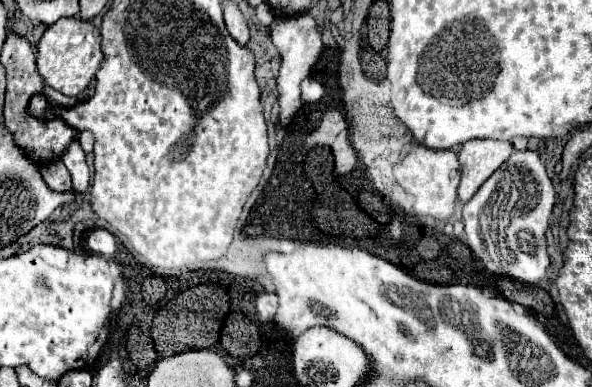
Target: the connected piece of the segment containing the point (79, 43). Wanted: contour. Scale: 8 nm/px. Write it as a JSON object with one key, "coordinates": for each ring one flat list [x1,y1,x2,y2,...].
{"coordinates":[[68,18,56,22,54,26,48,26,38,42,36,66,40,76,44,78,44,84,66,96,78,96,80,92,84,92,96,70,100,68,100,62,100,32,90,22,82,22,80,18]]}

